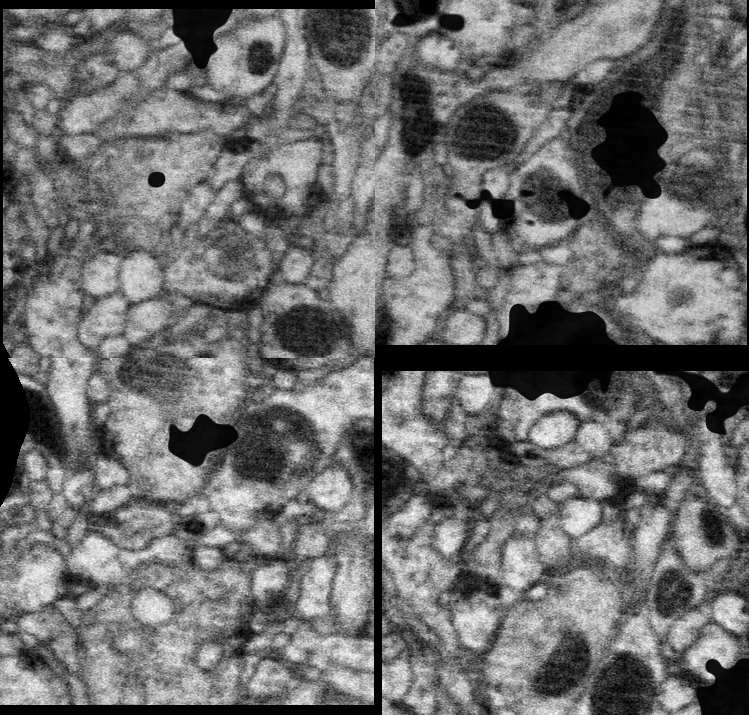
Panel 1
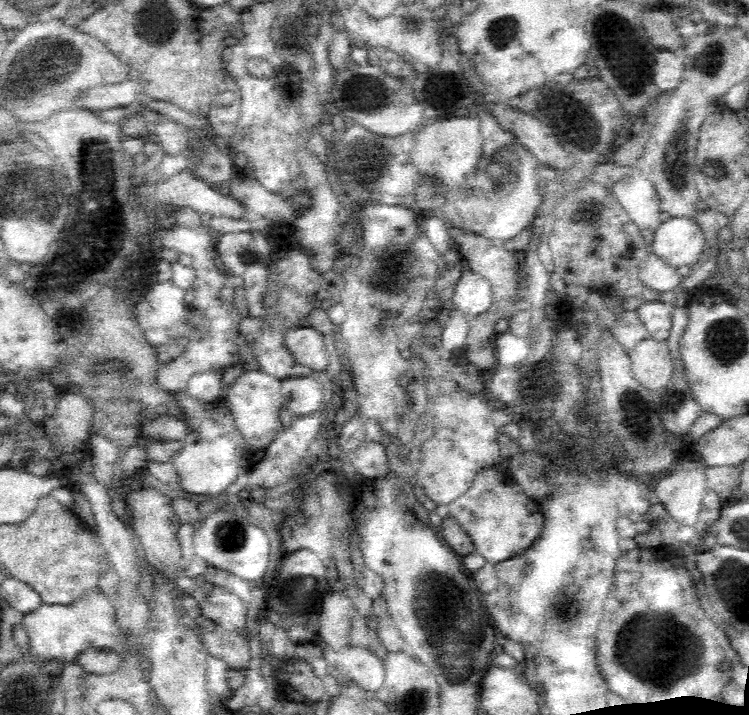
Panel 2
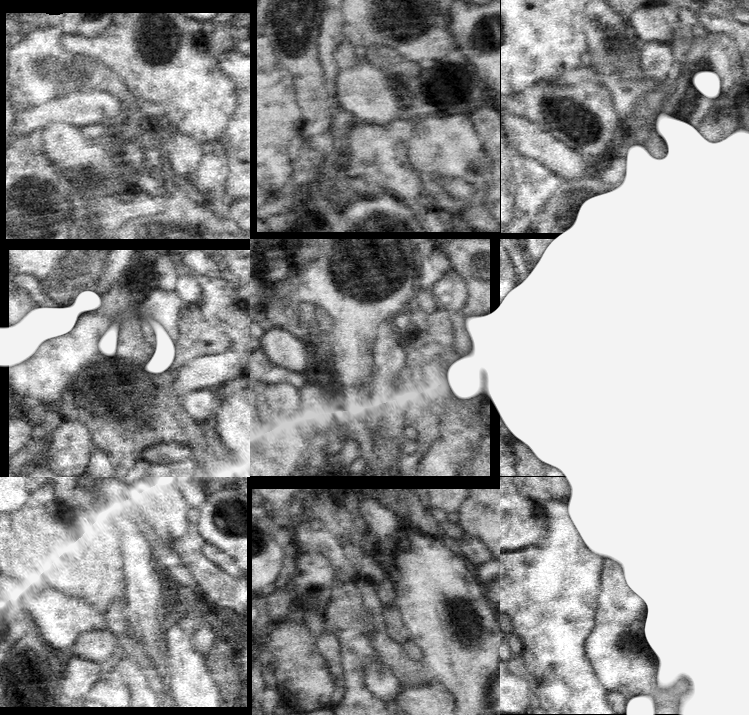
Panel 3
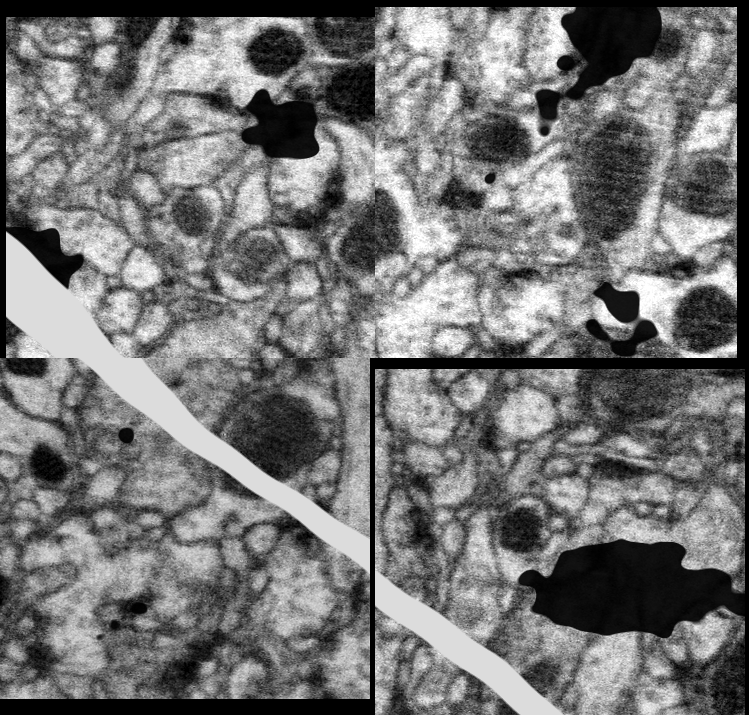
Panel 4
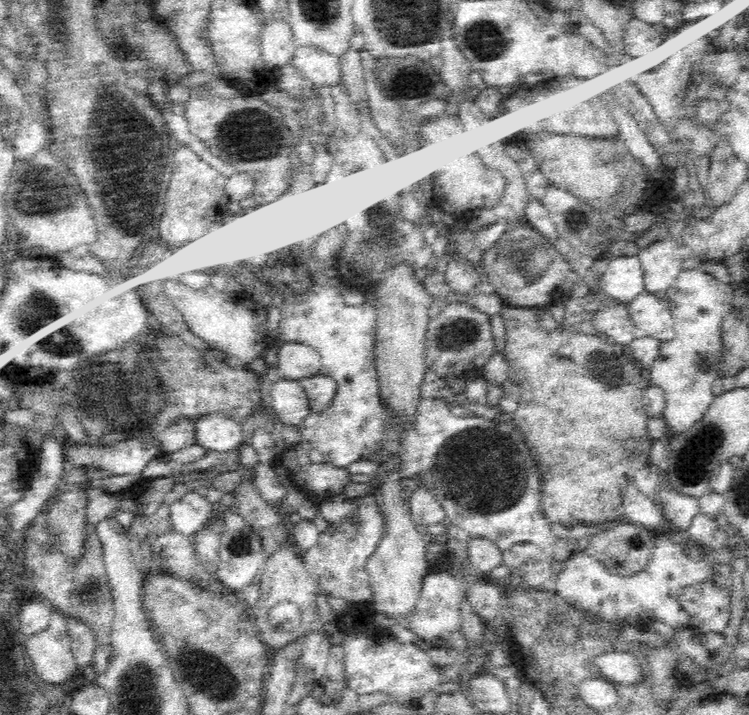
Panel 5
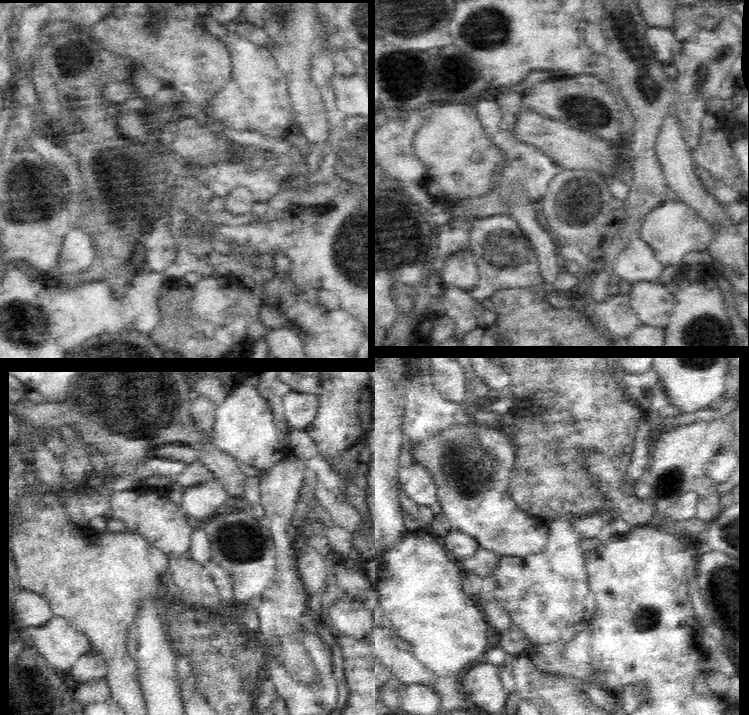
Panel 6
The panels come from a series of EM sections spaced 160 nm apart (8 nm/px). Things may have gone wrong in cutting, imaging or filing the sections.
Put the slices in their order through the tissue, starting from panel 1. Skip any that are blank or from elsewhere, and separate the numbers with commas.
1, 5, 4, 6, 3, 2

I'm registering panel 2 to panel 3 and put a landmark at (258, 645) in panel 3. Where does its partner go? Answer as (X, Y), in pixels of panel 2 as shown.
(248, 637)

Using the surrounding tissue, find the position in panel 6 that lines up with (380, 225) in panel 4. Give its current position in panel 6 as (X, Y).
(356, 230)

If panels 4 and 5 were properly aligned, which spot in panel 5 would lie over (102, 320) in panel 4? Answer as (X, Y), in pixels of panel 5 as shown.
(670, 329)

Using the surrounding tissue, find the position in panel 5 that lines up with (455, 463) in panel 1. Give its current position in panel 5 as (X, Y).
(307, 463)

